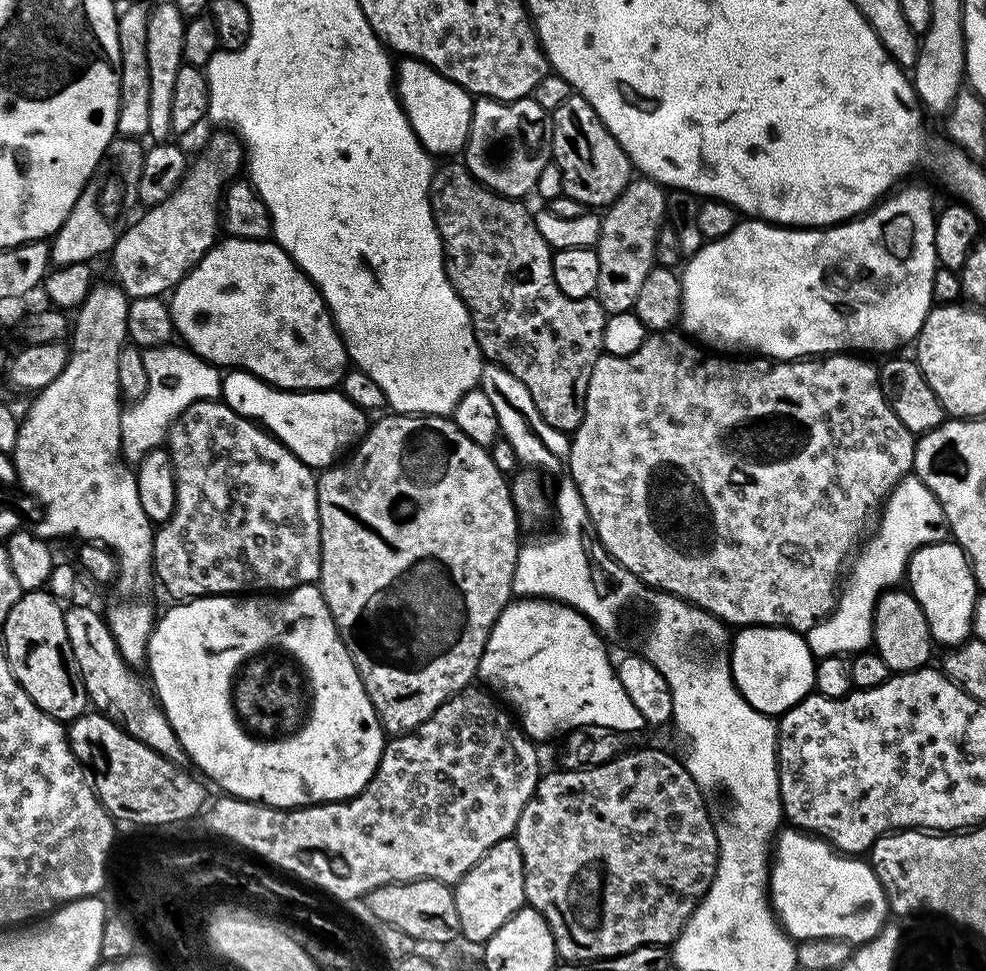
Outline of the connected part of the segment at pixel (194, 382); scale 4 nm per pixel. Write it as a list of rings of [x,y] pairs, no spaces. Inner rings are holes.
[[[149,347],[144,356],[144,376],[148,385],[144,393],[120,413],[120,442],[129,461],[139,461],[145,451],[155,448],[167,437],[172,421],[199,400],[215,400],[220,396],[221,373],[208,361],[200,359],[187,347]]]

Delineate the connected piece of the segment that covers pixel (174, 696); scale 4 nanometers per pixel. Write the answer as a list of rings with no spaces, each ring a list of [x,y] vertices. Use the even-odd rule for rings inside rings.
[[[299,584],[283,594],[197,596],[173,605],[173,608],[165,610],[161,620],[159,617],[155,621],[152,634],[148,637],[146,668],[152,671],[151,687],[154,695],[164,709],[189,761],[193,760],[222,791],[229,792],[229,797],[255,800],[261,804],[269,804],[272,808],[290,809],[313,802],[346,800],[368,784],[384,752],[386,733],[362,686],[362,678],[354,666],[351,654],[348,653],[348,647],[342,642],[334,626],[334,618],[316,584]]]

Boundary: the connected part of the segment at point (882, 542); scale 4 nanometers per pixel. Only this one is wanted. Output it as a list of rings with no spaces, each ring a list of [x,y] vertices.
[[[909,474],[899,480],[892,487],[892,492],[882,505],[882,511],[878,516],[878,523],[874,531],[860,544],[854,559],[851,561],[852,573],[848,581],[843,584],[838,592],[836,608],[826,620],[819,620],[809,632],[806,639],[813,656],[823,658],[827,656],[841,656],[865,651],[872,644],[872,615],[876,609],[878,598],[883,592],[887,592],[899,585],[905,579],[908,571],[908,563],[918,550],[927,544],[937,544],[949,539],[948,519],[938,502],[938,498],[923,484],[914,474]]]

